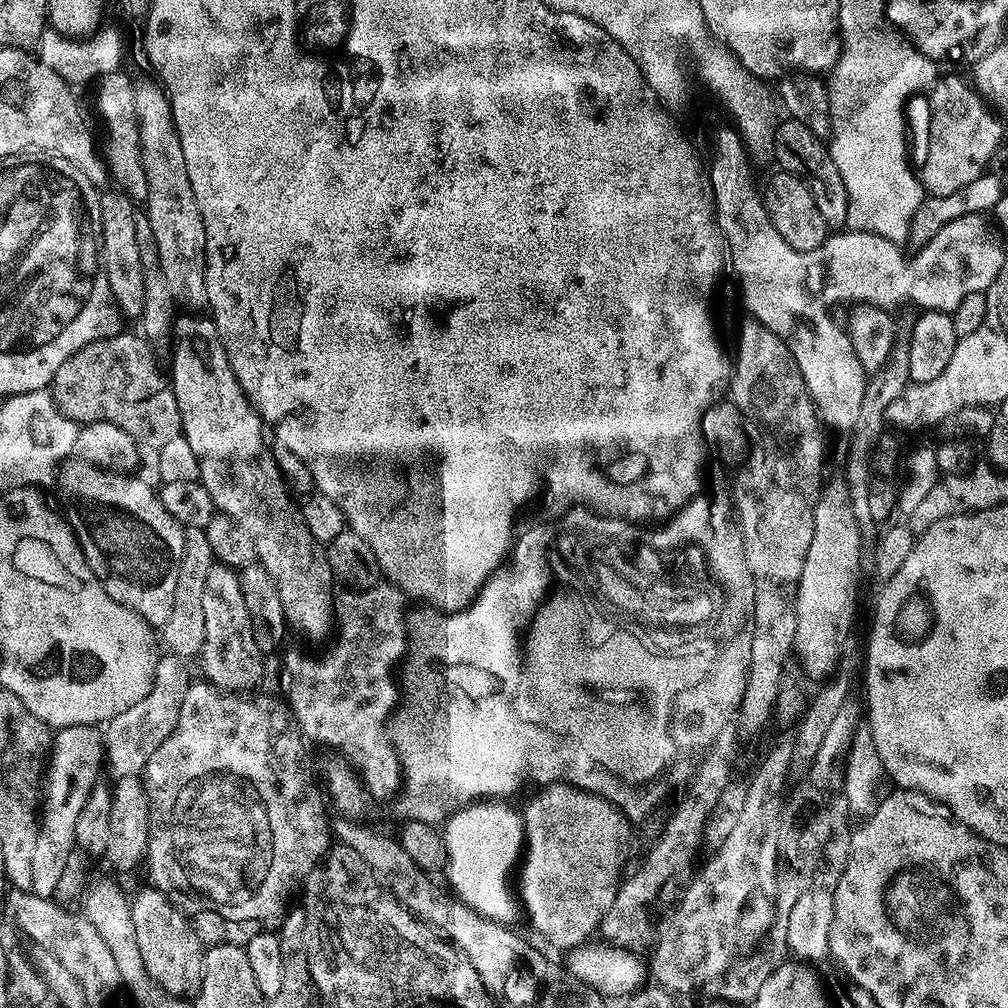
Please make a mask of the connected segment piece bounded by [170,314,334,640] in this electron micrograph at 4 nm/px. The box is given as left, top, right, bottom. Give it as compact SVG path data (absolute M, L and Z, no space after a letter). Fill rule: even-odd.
M204 314L177 315L171 356L170 383L180 411L180 430L186 442L190 442L194 455L198 457L199 481L206 486L206 494L210 494L213 509L225 512L238 526L242 526L242 530L246 530L250 542L254 542L256 560L276 583L278 598L282 600L285 625L290 626L291 631L293 628L312 640L326 635L332 624L334 628L334 577L328 565L325 545L319 544L312 537L306 522L302 522L297 501L284 486L284 479L272 457L269 441L264 441L265 425L249 404L242 386L238 386L238 378L234 378L234 370L226 358L222 338L218 338L216 323Z

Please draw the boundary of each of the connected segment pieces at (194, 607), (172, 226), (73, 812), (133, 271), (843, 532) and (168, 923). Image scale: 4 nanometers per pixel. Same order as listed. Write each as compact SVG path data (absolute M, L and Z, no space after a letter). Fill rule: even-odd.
M190 526L184 530L182 562L178 566L178 582L174 586L174 606L170 618L166 618L162 629L164 644L169 653L181 658L199 657L202 642L206 642L206 621L202 611L202 593L206 583L206 573L213 564L210 541L206 539L204 529Z
M144 80L132 89L134 96L134 114L136 125L140 131L140 154L142 166L146 170L146 213L150 227L154 230L158 244L158 257L166 274L167 285L173 294L175 303L184 310L204 310L208 307L206 298L206 278L204 277L204 247L206 246L206 230L202 222L202 214L198 210L198 202L194 198L194 186L190 186L190 174L186 174L186 158L182 154L182 144L178 142L176 127L172 122L172 112L168 105L168 95L159 83Z
M91 724L66 726L55 729L50 745L50 759L46 764L46 779L42 784L42 815L38 823L38 843L34 846L32 860L32 892L39 896L55 897L58 878L66 867L66 858L76 848L74 825L78 813L90 794L96 776L102 772L104 738L99 727Z
M123 191L107 192L100 197L100 260L110 282L110 294L120 309L121 317L139 318L143 314L143 276L135 229L137 209Z
M843 482L825 483L812 513L814 538L810 538L810 550L806 550L806 562L796 591L796 629L792 647L795 659L800 659L805 674L820 682L836 671L842 642L853 629L852 595L856 592L856 578L861 577L862 531L854 518L847 486Z
M145 886L136 897L132 896L130 907L138 951L150 978L172 996L191 997L200 986L204 961L202 937L192 921L160 889L151 886Z

